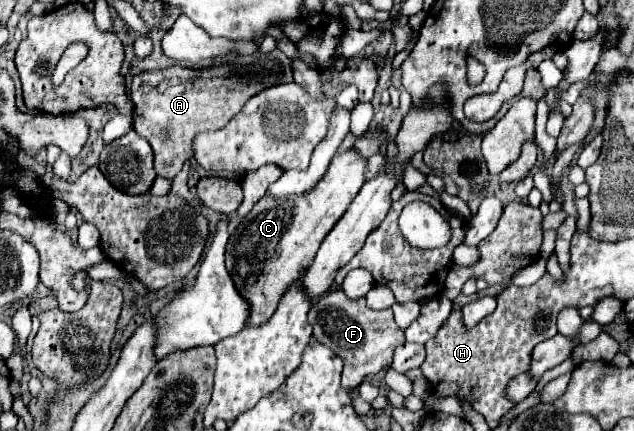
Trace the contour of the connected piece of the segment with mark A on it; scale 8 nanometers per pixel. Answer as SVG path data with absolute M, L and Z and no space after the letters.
M278 48L242 64L222 62L208 68L168 66L142 72L132 78L130 98L134 102L134 130L154 148L154 168L158 176L174 178L184 160L192 158L192 138L204 130L220 130L242 106L268 86L292 82L290 58Z

